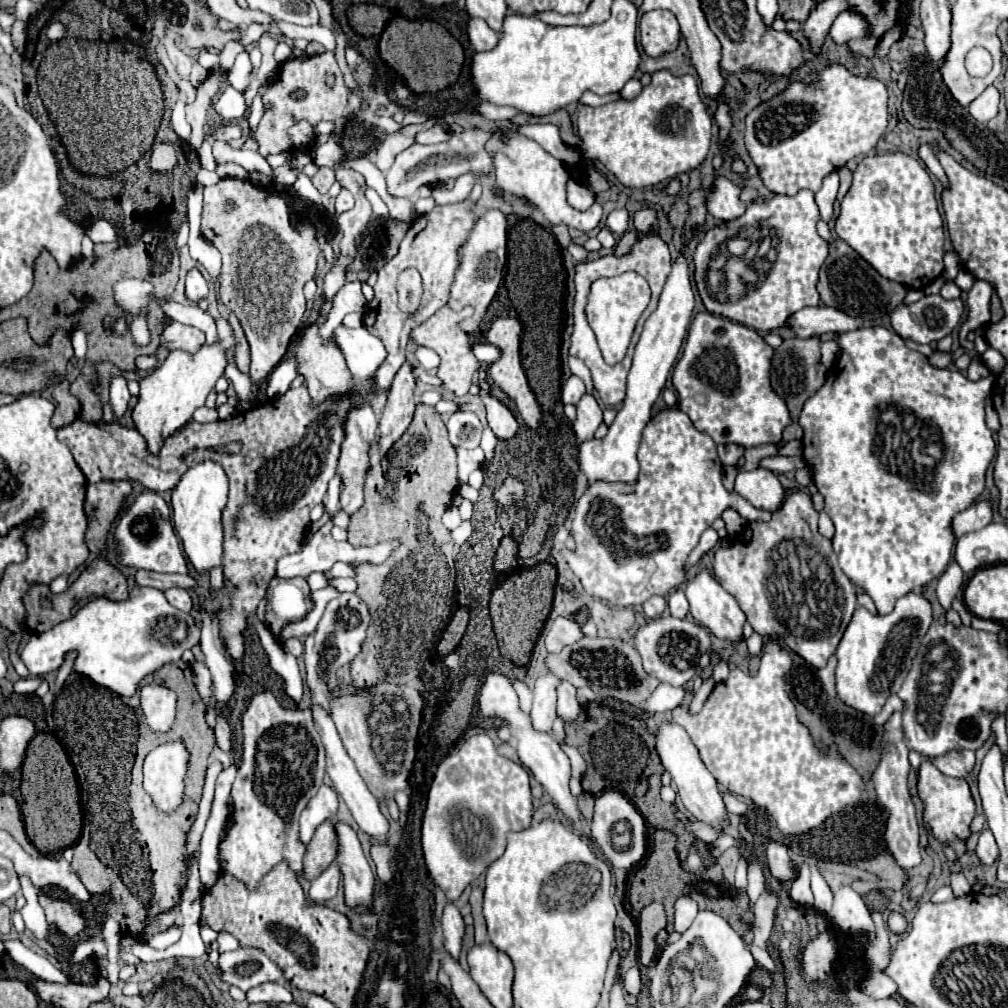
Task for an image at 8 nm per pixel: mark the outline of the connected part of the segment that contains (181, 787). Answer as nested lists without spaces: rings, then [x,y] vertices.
[[[183,741],[157,745],[143,765],[143,789],[163,813],[173,813],[183,803],[189,751]]]

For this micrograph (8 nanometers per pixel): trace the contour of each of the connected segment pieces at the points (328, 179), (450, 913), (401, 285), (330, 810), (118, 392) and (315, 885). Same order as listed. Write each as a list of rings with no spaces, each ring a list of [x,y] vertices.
[[[321,167],[317,171],[317,175],[313,177],[313,185],[319,189],[319,193],[327,193],[329,187],[333,185],[333,181],[335,181],[335,173],[331,169],[327,169],[327,167]]]
[[[449,903],[443,911],[443,949],[445,953],[449,953],[453,959],[459,959],[461,953],[461,941],[463,941],[463,933],[465,933],[465,925],[463,925],[463,917],[459,915],[459,909]]]
[[[405,269],[397,279],[397,293],[399,293],[399,307],[403,311],[413,313],[419,305],[421,297],[421,281],[417,269]]]
[[[321,785],[319,791],[311,797],[311,801],[307,803],[307,807],[303,809],[301,813],[301,829],[299,829],[299,837],[301,841],[307,845],[315,833],[315,829],[327,821],[327,819],[335,819],[337,815],[337,807],[339,807],[339,801],[337,801],[337,793],[333,791],[333,787],[329,785]]]
[[[113,375],[109,381],[109,397],[115,415],[123,415],[127,409],[127,403],[131,399],[131,393],[127,389],[127,381],[123,375]]]
[[[337,863],[329,865],[315,881],[311,881],[307,899],[313,903],[323,903],[327,897],[335,897],[337,885],[339,885],[339,875],[341,875],[339,865]]]

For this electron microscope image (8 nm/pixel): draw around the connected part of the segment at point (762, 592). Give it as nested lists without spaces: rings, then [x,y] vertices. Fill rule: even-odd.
[[[789,493],[781,509],[775,511],[769,521],[747,523],[735,545],[721,547],[715,553],[713,575],[717,577],[721,587],[737,599],[755,633],[759,633],[763,639],[771,639],[789,647],[809,665],[819,669],[825,667],[827,659],[835,653],[837,643],[857,607],[857,597],[855,585],[839,569],[831,541],[817,531],[817,517],[819,515],[813,509],[809,493]]]

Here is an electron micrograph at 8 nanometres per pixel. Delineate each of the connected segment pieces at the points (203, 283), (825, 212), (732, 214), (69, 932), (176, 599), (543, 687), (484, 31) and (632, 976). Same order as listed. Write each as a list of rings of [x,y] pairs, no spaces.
[[[195,267],[187,273],[187,283],[185,283],[185,293],[187,293],[187,299],[191,301],[199,301],[201,297],[205,297],[209,291],[209,283],[207,279],[203,277],[203,273]]]
[[[833,171],[831,175],[825,177],[823,187],[815,193],[815,203],[819,207],[823,221],[829,221],[833,215],[833,201],[835,201],[837,189],[839,189],[839,175],[837,175],[837,171]]]
[[[715,175],[707,197],[707,211],[721,221],[731,221],[739,217],[745,209],[745,205],[741,205],[739,201],[739,193],[741,189],[733,181],[729,181],[727,177]]]
[[[45,895],[39,897],[43,909],[45,909],[45,915],[47,915],[47,921],[51,925],[55,925],[61,933],[65,933],[67,937],[75,937],[79,931],[83,931],[85,927],[85,921],[79,913],[75,913],[73,905],[65,903],[65,901],[53,901]]]
[[[167,589],[167,591],[165,591],[165,597],[167,597],[167,601],[169,601],[173,607],[177,607],[177,609],[181,609],[181,611],[185,611],[185,613],[191,613],[193,601],[191,601],[191,595],[189,595],[185,589]]]
[[[553,673],[539,677],[535,683],[535,699],[533,699],[533,709],[531,709],[531,723],[535,731],[551,733],[553,719],[557,715],[555,711],[557,685],[559,685],[559,679]]]
[[[471,19],[467,33],[475,51],[491,51],[499,43],[499,35],[483,19]]]
[[[633,967],[629,971],[623,973],[621,977],[622,985],[629,995],[638,996],[641,991],[641,975],[639,975],[639,967]]]

